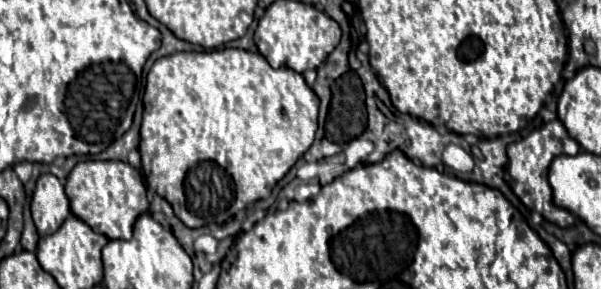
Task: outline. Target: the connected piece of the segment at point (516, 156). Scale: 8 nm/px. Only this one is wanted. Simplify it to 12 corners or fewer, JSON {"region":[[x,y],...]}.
{"region":[[558,119],[508,145],[510,187],[558,227],[574,217],[554,207],[550,161],[580,145]]}

